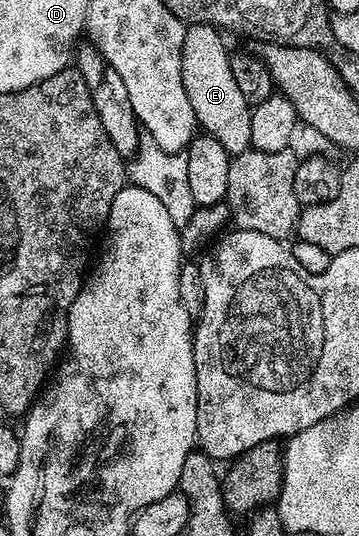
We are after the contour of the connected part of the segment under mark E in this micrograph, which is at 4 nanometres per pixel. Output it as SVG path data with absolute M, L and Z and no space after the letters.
M190 24L184 31L182 46L182 82L186 88L187 99L194 110L197 125L205 132L213 135L222 148L226 148L229 154L235 156L251 147L251 103L248 103L238 84L235 83L234 74L230 69L230 52L222 40L221 31L210 25Z

